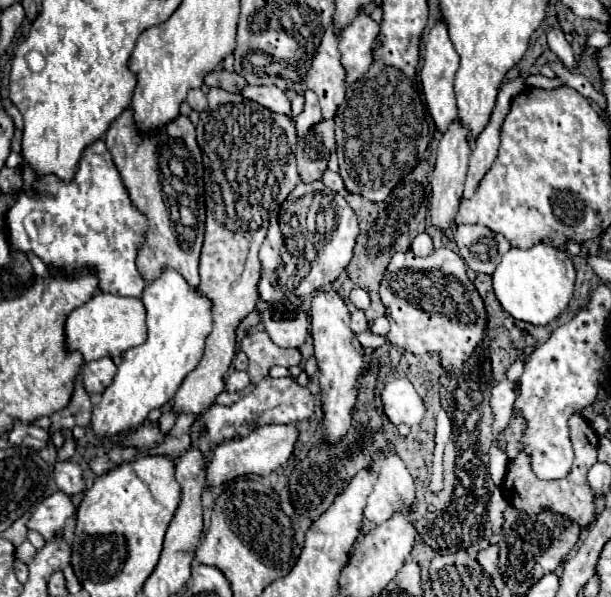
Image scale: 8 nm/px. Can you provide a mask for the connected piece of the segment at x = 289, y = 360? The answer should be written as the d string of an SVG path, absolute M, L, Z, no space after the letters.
M254 331L254 333L246 335L240 343L240 349L248 355L248 361L250 361L250 365L248 365L250 387L246 391L256 387L268 375L270 367L274 367L274 365L292 367L292 365L302 363L302 353L298 349L278 347L266 331Z

